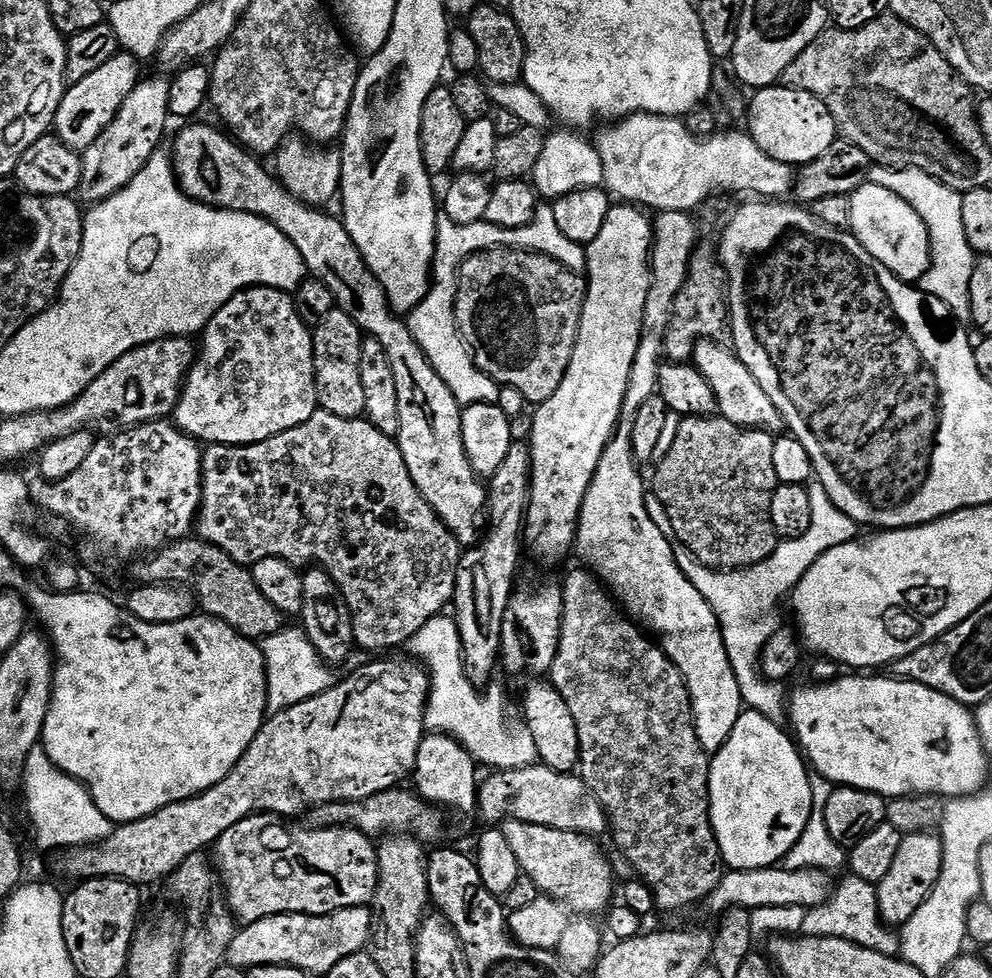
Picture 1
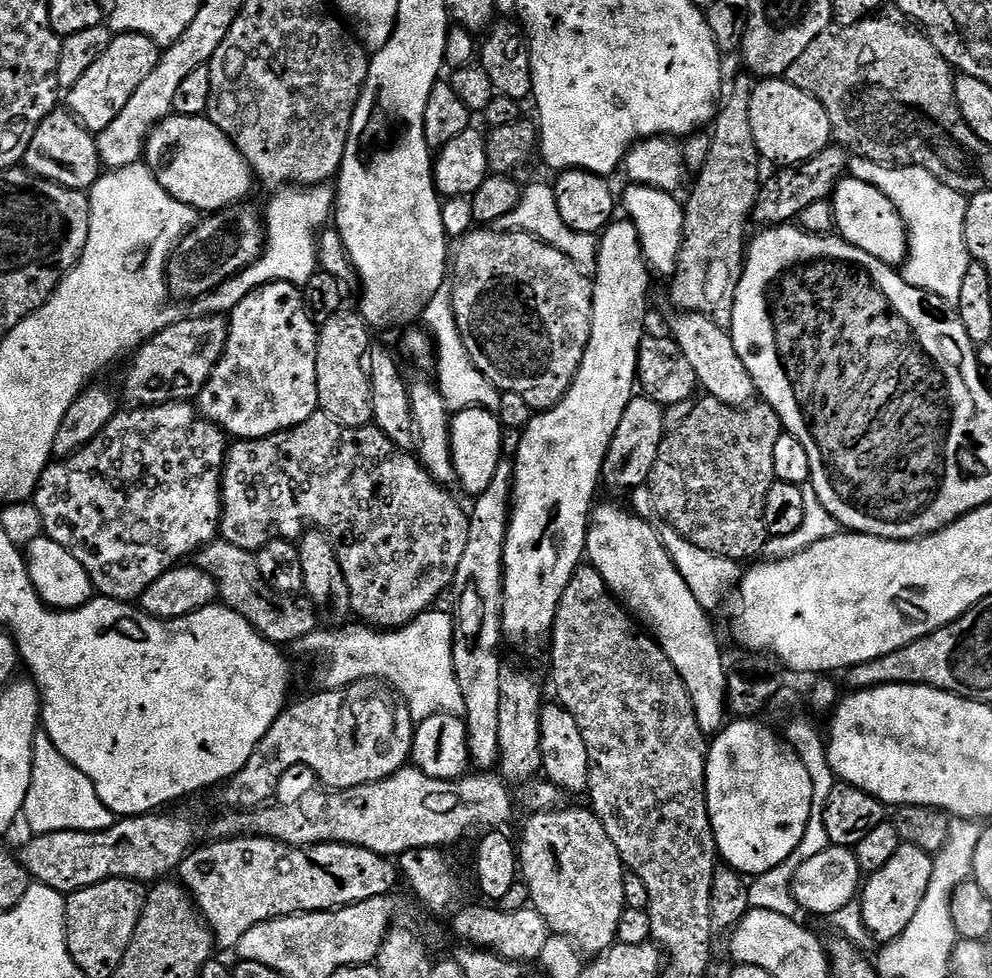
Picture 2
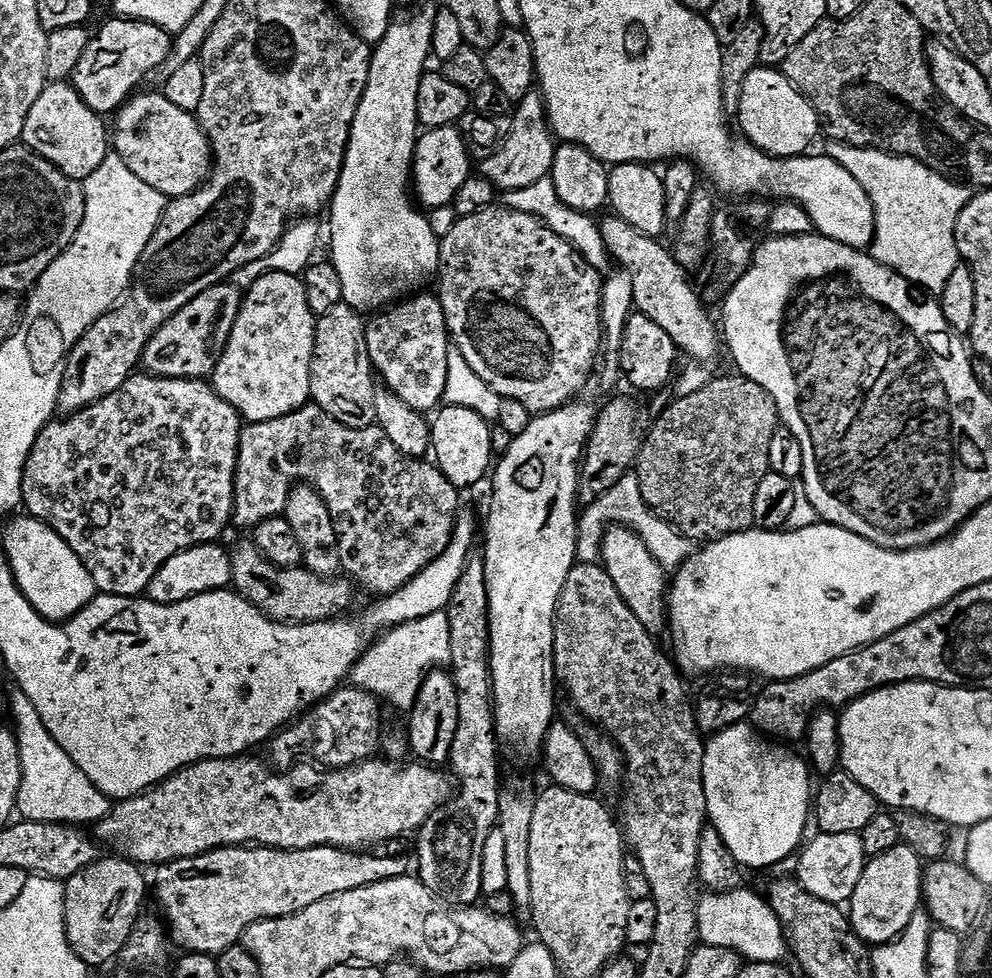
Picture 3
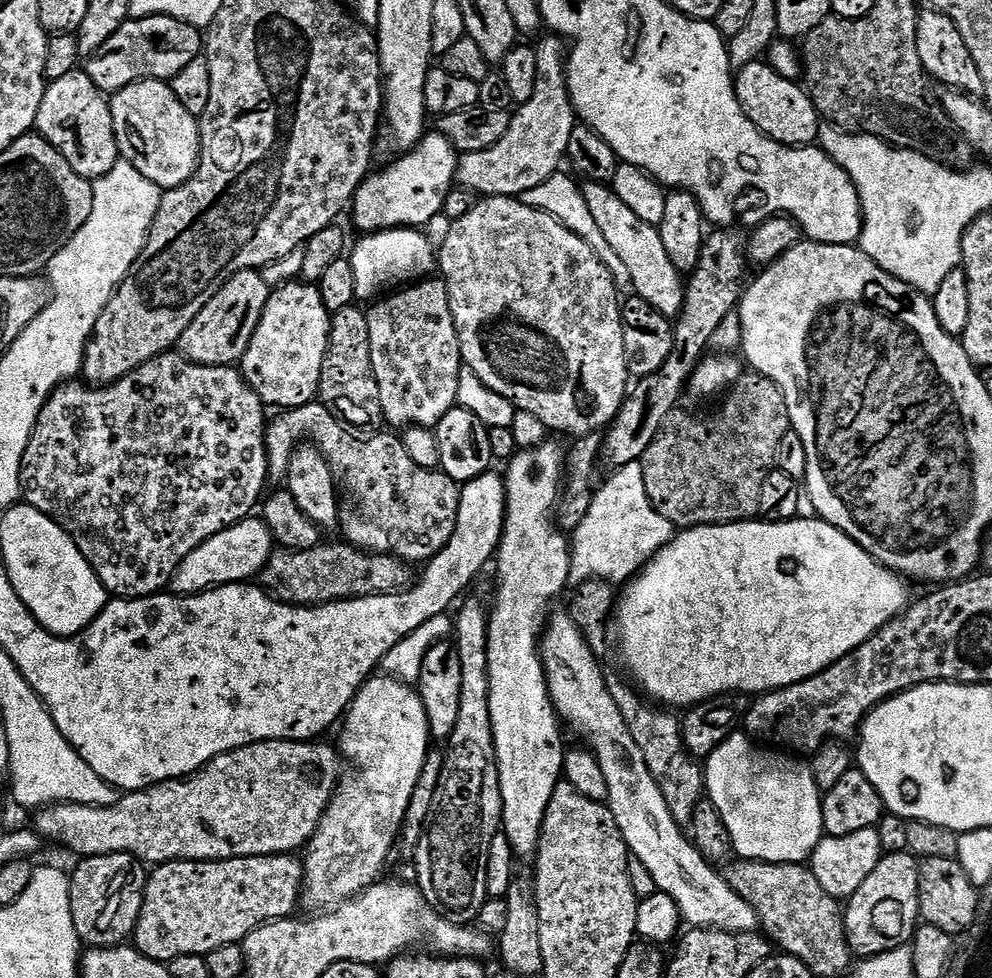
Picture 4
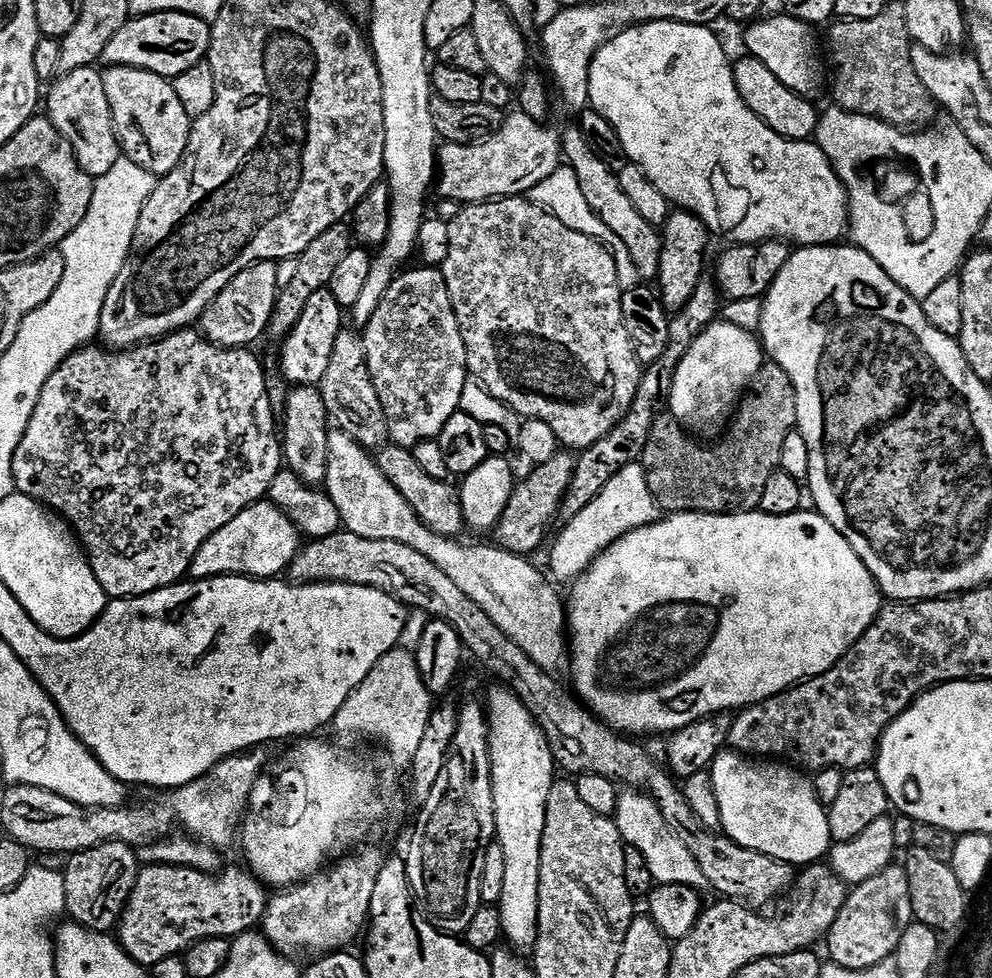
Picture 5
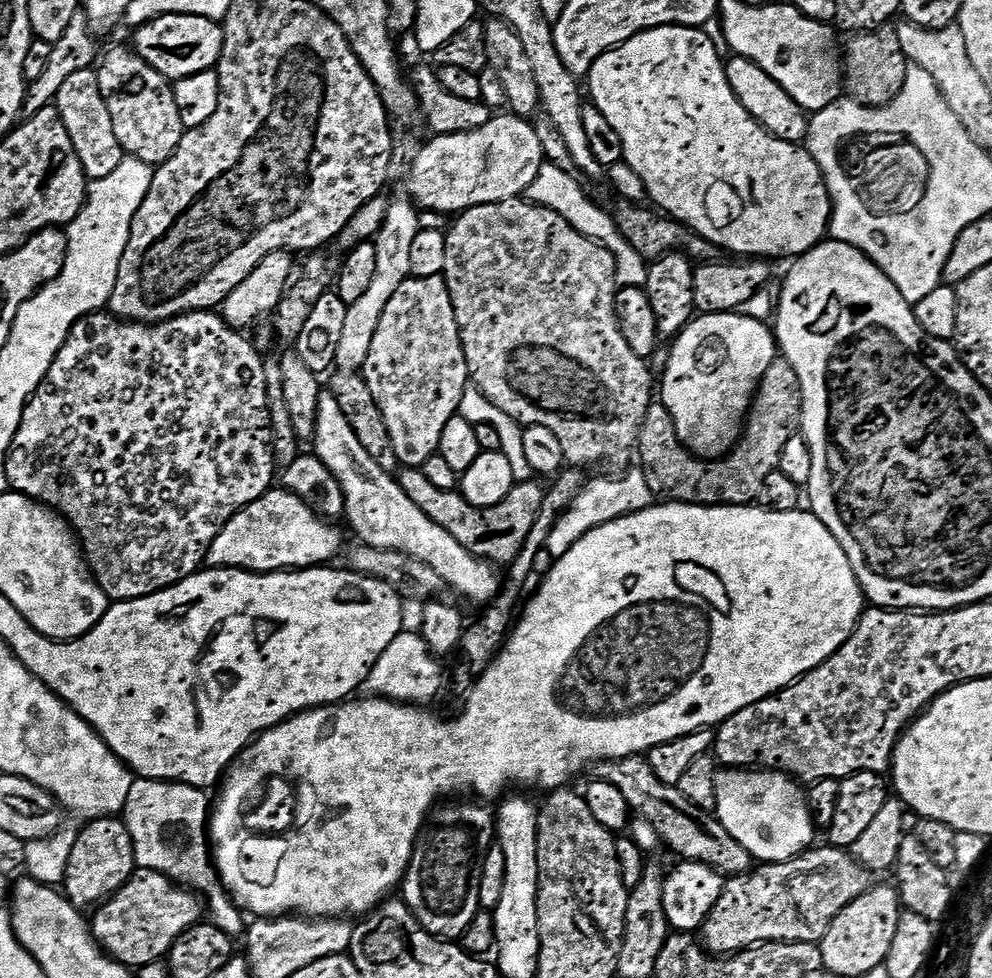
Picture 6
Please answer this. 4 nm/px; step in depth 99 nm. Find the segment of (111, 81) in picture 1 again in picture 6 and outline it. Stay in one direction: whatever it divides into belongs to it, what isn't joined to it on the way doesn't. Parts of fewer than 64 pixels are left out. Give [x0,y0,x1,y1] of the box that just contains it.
[135,14,224,82]

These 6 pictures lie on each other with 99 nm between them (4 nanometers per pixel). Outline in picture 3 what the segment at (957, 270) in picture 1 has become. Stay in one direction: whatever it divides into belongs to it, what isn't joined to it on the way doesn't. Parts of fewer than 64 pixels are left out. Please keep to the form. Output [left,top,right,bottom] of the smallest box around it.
[826,142,969,294]

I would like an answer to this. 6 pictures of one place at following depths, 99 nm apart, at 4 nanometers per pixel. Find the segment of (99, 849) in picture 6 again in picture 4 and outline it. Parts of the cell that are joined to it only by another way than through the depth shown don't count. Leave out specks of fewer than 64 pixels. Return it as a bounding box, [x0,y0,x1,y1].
[70,852,145,948]

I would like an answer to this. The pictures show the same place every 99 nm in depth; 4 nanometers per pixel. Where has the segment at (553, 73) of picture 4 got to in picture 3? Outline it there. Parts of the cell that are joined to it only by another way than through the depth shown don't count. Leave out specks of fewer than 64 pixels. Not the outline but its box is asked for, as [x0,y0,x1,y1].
[478,94,557,194]

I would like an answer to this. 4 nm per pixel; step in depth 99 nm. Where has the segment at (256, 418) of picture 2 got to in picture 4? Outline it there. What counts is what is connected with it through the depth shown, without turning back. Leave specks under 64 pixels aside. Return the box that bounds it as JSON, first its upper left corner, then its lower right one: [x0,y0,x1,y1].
[238,282,332,410]

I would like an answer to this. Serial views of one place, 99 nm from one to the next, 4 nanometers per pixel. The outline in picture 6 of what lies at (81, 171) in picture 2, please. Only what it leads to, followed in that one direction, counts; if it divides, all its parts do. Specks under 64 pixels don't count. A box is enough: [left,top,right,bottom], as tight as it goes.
[54,68,126,181]

